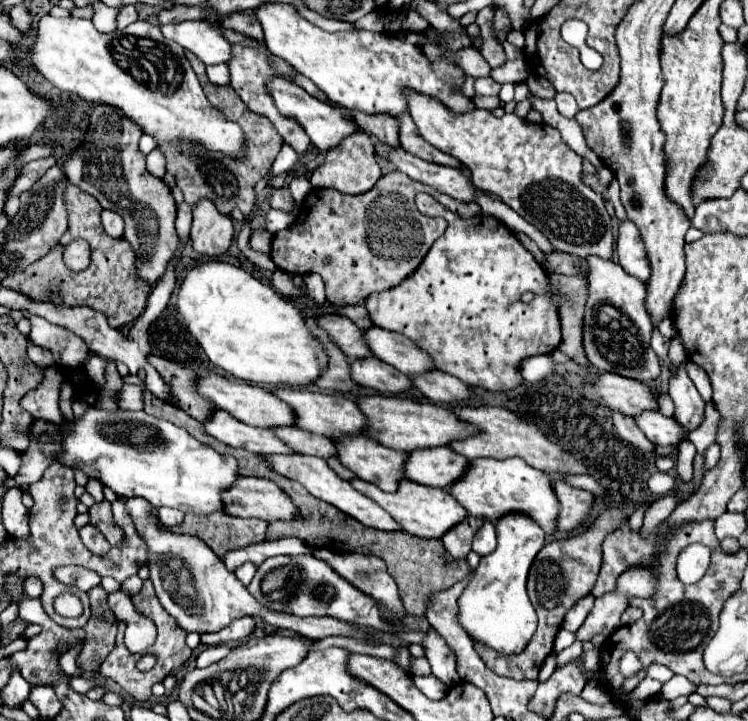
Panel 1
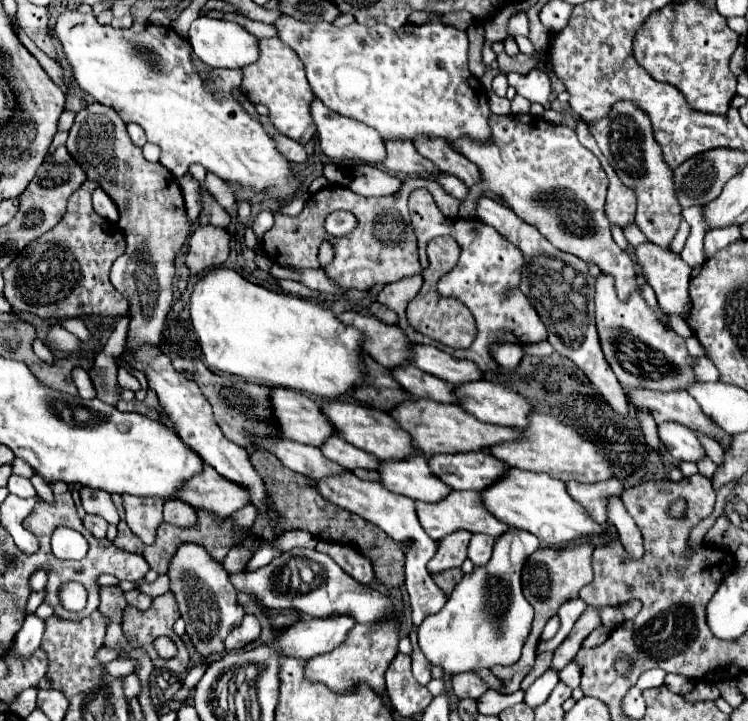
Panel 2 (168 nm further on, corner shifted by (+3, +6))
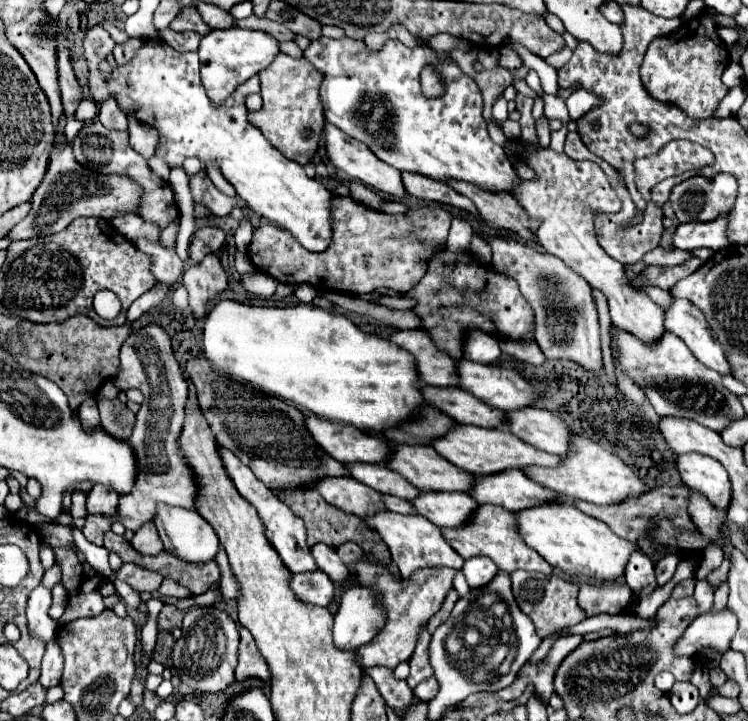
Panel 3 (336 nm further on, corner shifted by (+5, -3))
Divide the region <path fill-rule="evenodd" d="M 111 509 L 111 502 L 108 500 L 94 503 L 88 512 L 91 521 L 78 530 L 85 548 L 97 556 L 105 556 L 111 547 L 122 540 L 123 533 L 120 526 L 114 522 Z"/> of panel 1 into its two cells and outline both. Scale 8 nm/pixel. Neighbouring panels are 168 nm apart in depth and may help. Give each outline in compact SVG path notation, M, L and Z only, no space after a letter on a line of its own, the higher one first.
M103 500L103 502L94 503L89 508L89 518L91 518L88 524L97 528L103 536L109 541L111 547L118 545L122 540L122 531L120 526L113 520L111 512L111 502Z
M87 524L78 530L81 542L85 545L88 552L97 556L105 556L111 549L109 541L93 526Z

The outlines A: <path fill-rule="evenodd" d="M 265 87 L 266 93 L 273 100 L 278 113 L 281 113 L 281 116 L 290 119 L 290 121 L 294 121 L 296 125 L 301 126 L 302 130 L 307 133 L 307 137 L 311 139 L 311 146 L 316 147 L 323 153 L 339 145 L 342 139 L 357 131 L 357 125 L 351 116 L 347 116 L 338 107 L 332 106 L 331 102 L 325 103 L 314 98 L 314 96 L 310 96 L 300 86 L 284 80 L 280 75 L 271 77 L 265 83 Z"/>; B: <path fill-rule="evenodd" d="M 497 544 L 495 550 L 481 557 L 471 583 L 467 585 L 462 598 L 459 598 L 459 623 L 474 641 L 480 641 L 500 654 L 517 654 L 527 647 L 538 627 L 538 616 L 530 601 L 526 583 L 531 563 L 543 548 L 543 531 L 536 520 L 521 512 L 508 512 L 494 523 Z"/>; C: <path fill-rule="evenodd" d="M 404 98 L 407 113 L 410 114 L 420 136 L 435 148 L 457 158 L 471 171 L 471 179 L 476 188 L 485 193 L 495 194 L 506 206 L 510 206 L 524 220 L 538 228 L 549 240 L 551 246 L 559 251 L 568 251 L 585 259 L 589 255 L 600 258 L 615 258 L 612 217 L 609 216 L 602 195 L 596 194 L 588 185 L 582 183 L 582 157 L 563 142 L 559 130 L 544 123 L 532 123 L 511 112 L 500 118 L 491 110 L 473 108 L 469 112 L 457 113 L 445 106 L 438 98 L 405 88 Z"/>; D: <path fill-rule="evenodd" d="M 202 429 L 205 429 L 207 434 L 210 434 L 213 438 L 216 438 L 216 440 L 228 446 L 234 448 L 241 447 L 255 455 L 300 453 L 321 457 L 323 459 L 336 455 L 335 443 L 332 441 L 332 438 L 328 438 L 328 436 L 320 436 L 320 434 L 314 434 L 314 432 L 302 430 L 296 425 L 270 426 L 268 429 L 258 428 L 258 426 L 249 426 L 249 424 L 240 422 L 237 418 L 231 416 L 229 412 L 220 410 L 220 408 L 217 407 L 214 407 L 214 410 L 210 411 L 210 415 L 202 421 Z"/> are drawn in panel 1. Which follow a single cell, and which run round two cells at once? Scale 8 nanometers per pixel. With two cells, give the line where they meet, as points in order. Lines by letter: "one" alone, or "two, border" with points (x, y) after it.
A: one
B: one
C: one
D: two, border (267, 429), (278, 437), (292, 452)

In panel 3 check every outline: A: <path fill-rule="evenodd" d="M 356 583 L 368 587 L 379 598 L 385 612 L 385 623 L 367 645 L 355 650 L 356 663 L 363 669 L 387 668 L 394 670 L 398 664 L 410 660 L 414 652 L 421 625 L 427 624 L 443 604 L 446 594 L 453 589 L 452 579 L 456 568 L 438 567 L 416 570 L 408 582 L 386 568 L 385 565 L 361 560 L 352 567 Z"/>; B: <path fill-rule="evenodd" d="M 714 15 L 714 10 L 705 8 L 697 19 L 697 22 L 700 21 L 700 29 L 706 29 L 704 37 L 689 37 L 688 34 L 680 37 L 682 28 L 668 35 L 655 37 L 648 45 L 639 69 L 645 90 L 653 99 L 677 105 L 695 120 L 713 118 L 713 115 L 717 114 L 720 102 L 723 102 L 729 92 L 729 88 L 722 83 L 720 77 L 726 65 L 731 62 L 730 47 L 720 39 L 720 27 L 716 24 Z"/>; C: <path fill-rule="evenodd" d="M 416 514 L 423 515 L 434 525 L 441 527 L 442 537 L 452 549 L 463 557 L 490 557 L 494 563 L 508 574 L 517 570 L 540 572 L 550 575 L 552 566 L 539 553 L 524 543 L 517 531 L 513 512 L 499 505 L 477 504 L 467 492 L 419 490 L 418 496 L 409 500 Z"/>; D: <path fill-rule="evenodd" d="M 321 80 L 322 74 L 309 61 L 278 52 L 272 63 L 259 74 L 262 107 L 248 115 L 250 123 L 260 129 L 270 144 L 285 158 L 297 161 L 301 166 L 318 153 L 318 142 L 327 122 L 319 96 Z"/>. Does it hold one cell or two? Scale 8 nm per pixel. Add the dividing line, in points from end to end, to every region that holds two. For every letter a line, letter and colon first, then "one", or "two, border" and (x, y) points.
A: one
B: one
C: two, border (478, 504), (463, 524), (441, 528)
D: one

